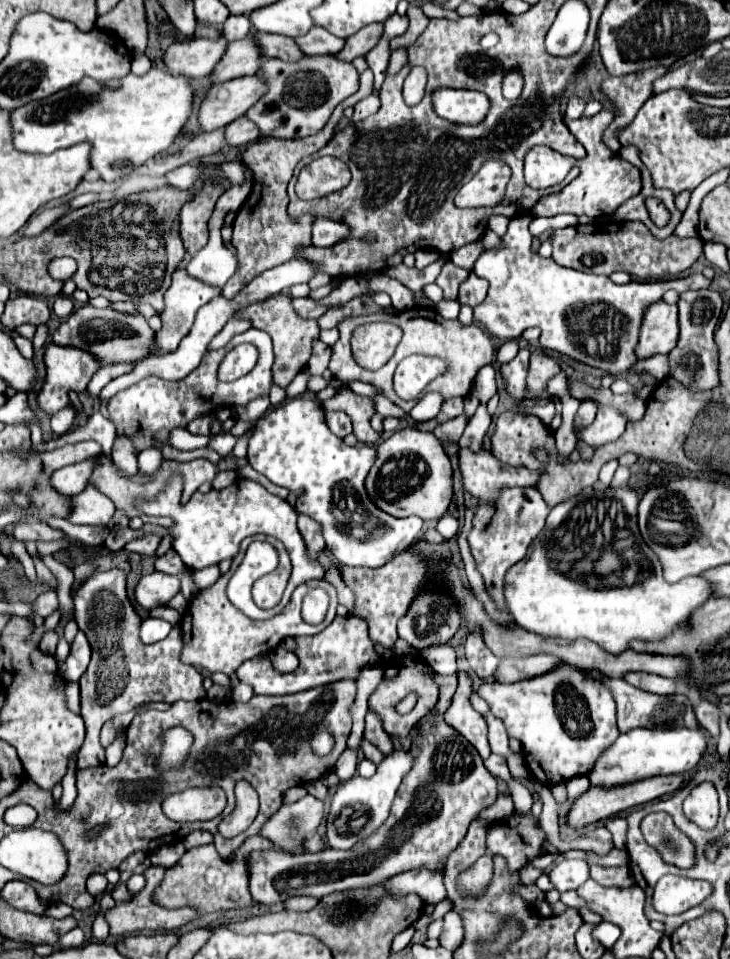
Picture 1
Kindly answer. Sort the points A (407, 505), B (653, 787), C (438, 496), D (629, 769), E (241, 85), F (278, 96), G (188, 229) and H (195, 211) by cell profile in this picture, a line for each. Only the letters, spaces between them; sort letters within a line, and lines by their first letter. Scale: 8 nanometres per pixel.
A C
B
D
E
F
G H

